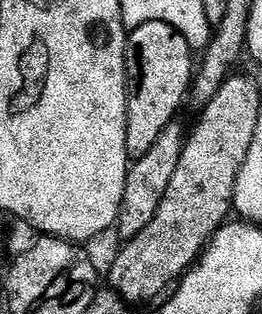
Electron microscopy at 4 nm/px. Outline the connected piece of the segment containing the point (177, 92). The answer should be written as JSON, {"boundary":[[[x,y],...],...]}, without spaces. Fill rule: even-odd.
{"boundary":[[[151,22],[142,24],[127,35],[124,44],[124,71],[128,74],[128,111],[126,112],[126,148],[133,159],[146,156],[150,148],[166,132],[172,122],[177,121],[176,113],[180,105],[185,105],[190,94],[190,87],[194,77],[194,52],[189,49],[186,40],[177,30],[170,28],[170,24]]]}

